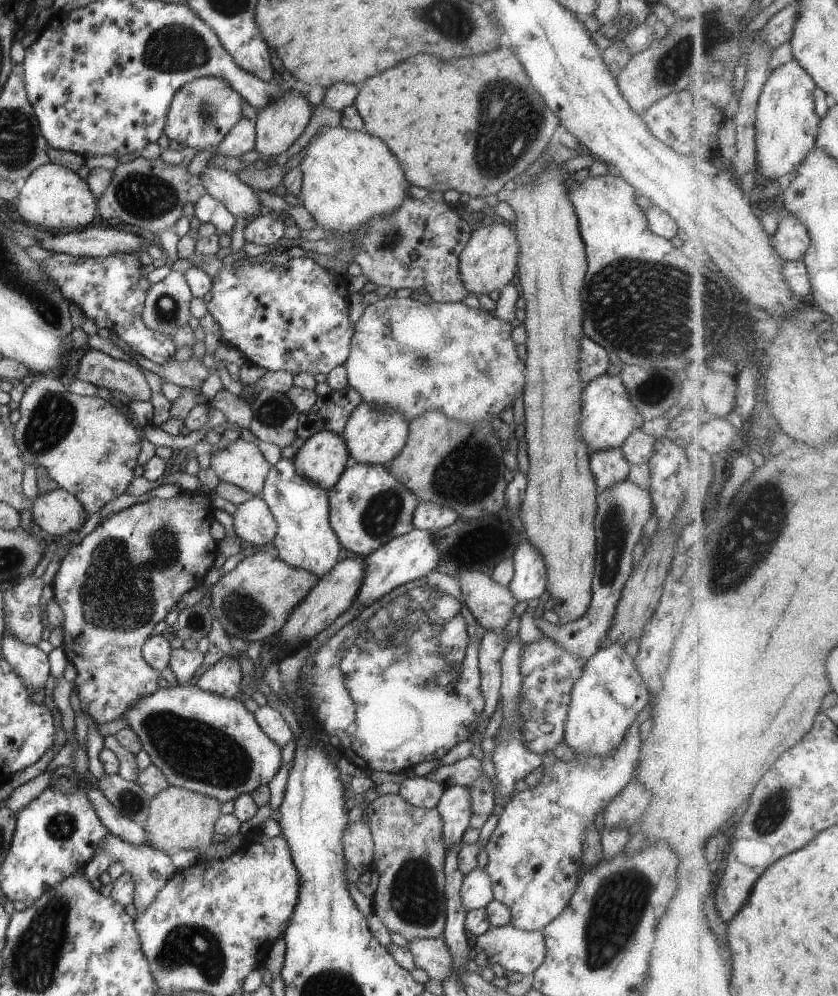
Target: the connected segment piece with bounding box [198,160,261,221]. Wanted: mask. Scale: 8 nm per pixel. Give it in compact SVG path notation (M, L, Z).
M212 160L209 168L203 168L198 175L204 186L204 192L220 200L235 217L245 217L252 221L260 214L260 200L256 192L243 184L235 173L219 169L217 160Z

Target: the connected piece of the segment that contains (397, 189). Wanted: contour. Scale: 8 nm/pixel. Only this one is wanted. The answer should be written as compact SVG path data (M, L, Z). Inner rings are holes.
M337 126L333 128L323 128L322 133L315 134L315 136L311 139L312 140L310 140L306 145L307 148L305 148L305 155L303 156L303 159L297 166L302 172L299 199L301 200L303 208L309 212L318 227L327 231L339 232L341 235L347 234L347 232L355 234L363 223L366 223L369 219L377 219L380 216L390 215L392 212L397 210L397 207L406 197L409 197L409 192L407 192L407 190L411 185L405 180L404 172L399 164L399 161L395 158L395 156L393 156L393 154L391 154L391 152L389 152L387 145L382 140L379 140L379 138L371 136L365 132L350 131L341 126Z

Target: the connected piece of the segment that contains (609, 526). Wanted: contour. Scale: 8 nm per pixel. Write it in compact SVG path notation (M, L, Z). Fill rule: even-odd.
M627 478L597 492L596 511L592 520L596 555L590 582L591 600L588 609L583 616L568 623L554 625L543 618L535 620L536 626L543 635L553 639L558 647L575 655L577 659L588 659L601 647L601 641L615 610L615 603L619 600L624 582L630 575L631 550L639 541L643 524L651 516L651 511L650 491L633 484Z

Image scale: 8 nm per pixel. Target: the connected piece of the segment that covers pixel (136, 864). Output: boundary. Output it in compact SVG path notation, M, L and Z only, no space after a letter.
M108 832L108 835L102 840L102 844L94 854L94 857L81 868L82 875L91 882L95 880L101 872L105 872L107 866L113 863L114 860L119 860L123 870L132 874L135 892L135 896L132 898L132 904L137 912L143 911L146 906L149 906L149 904L154 901L157 892L165 886L169 877L176 871L169 859L169 855L164 852L152 849L147 845L140 847L131 846L128 842Z

